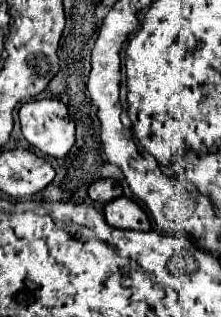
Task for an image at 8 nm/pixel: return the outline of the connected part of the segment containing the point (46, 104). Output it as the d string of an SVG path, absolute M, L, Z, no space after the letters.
M34 99L20 107L24 139L48 157L62 159L76 143L76 125L58 99Z

